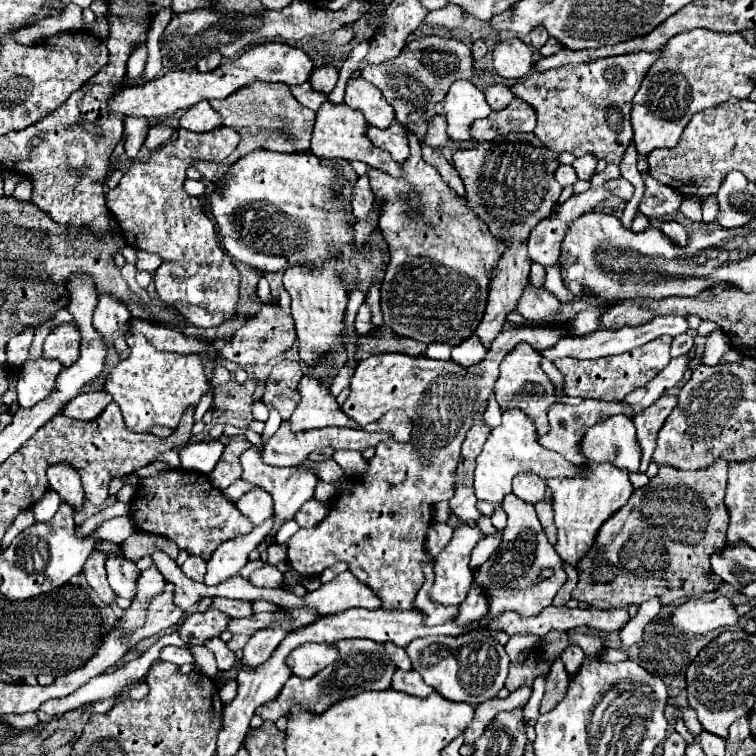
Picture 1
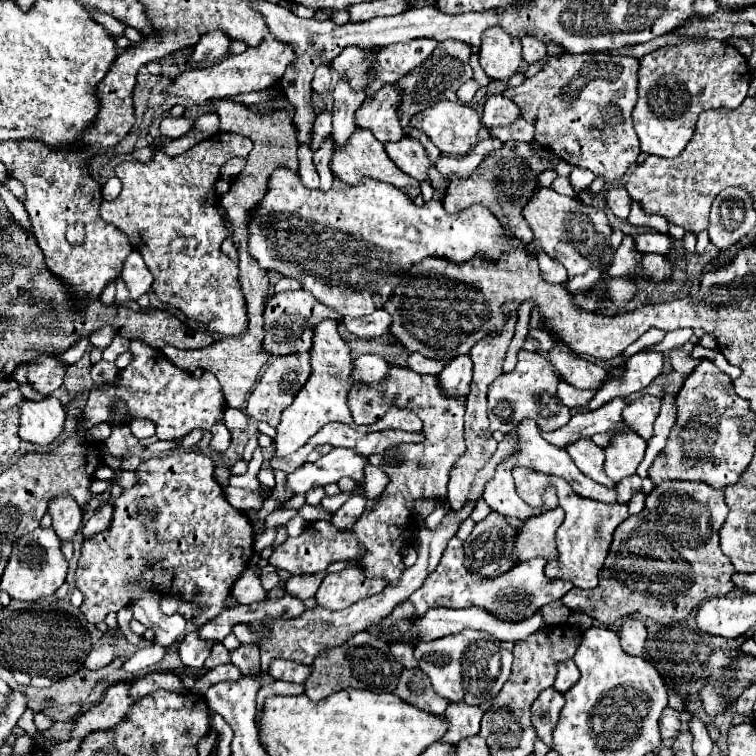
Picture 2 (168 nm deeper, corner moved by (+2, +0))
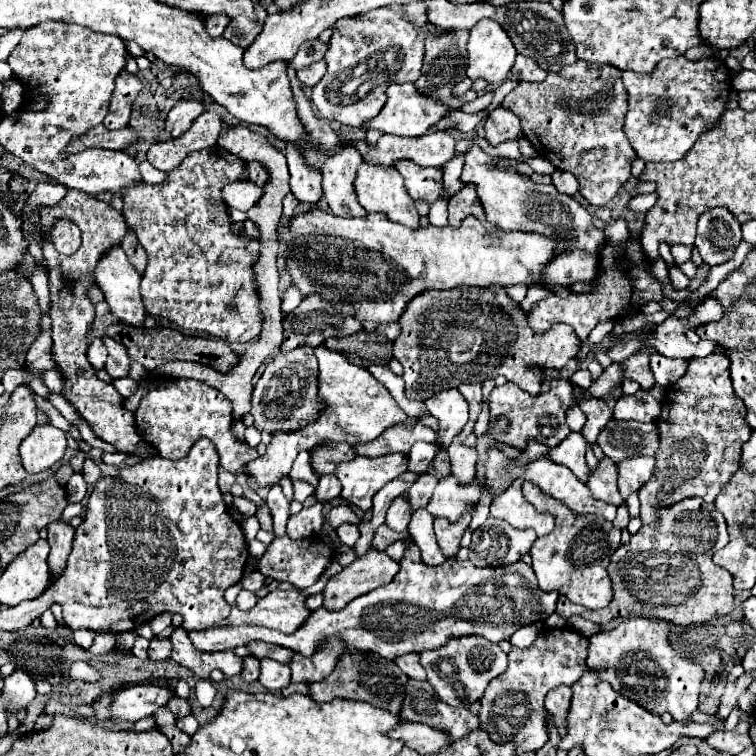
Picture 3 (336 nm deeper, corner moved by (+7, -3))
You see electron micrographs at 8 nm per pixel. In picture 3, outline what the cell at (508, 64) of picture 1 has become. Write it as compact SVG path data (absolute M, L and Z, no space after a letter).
M482 19L470 29L468 39L468 77L502 83L516 59L516 49L502 29L492 19Z

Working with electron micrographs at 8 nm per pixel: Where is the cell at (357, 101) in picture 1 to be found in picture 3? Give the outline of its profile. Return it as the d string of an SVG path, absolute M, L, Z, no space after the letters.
M402 83L402 85L390 85L388 91L388 101L384 105L384 109L378 113L378 117L374 117L372 121L368 121L364 125L364 129L380 129L384 133L390 135L402 135L402 137L420 137L426 133L428 127L432 127L434 123L438 123L446 113L448 113L448 105L444 105L438 99L430 99L422 93L418 93L414 83Z

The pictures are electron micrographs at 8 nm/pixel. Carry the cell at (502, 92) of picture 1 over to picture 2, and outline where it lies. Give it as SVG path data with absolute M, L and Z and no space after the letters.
M493 94L493 96L489 96L485 100L485 108L483 108L481 122L483 122L485 128L507 126L513 120L517 120L519 116L521 116L521 110L517 108L517 104L513 104L503 94Z

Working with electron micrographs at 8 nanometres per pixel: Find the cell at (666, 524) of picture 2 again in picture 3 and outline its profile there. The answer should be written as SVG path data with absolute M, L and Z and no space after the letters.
M700 497L660 509L658 527L642 527L628 545L622 545L612 555L608 565L614 583L612 603L606 609L590 611L560 597L556 613L564 619L580 615L600 625L616 617L656 617L682 627L728 615L734 609L732 577L712 563L712 555L728 541L724 517Z

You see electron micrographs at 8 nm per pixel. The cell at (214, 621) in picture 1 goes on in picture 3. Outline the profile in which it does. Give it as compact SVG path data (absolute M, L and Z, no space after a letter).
M239 582L225 591L224 597L232 608L228 617L230 625L264 625L282 633L294 633L310 615L310 609L306 607L306 595L296 589L270 591L254 605L254 609L240 611L236 607L236 597L242 589Z

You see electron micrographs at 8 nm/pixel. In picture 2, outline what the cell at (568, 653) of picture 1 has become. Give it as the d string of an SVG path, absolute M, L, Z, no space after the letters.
M573 660L559 662L557 668L559 668L559 674L557 674L557 680L555 680L553 686L559 692L567 692L579 680L579 670L577 670L577 666L575 666Z

